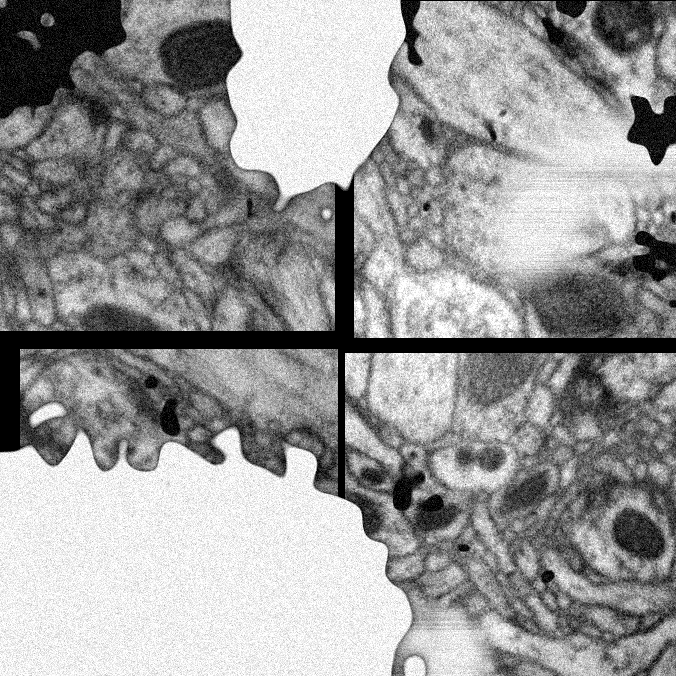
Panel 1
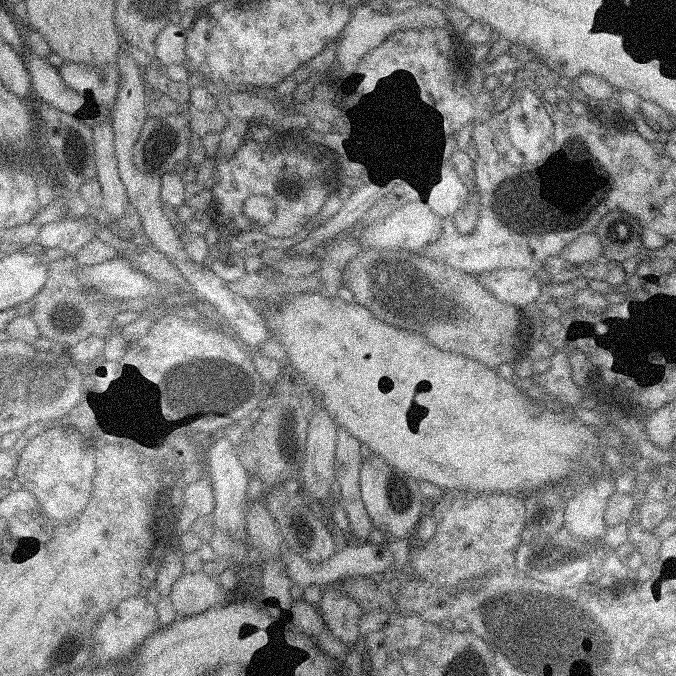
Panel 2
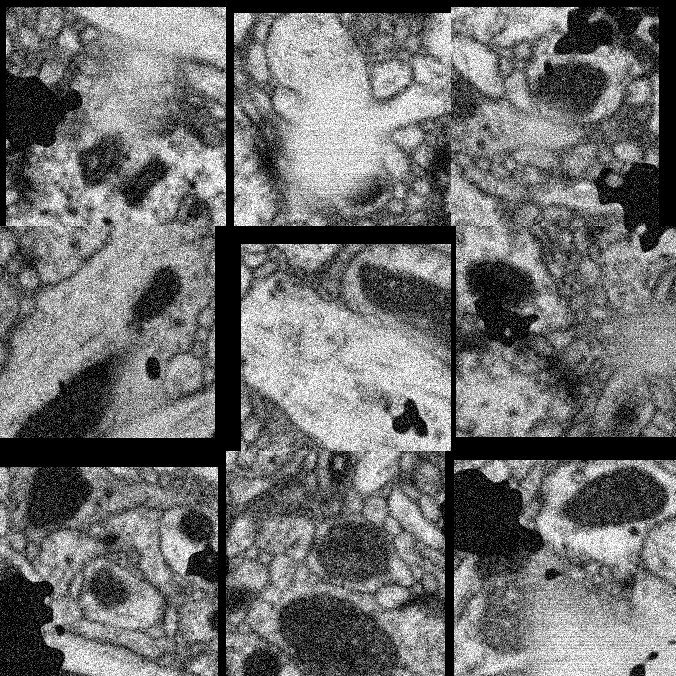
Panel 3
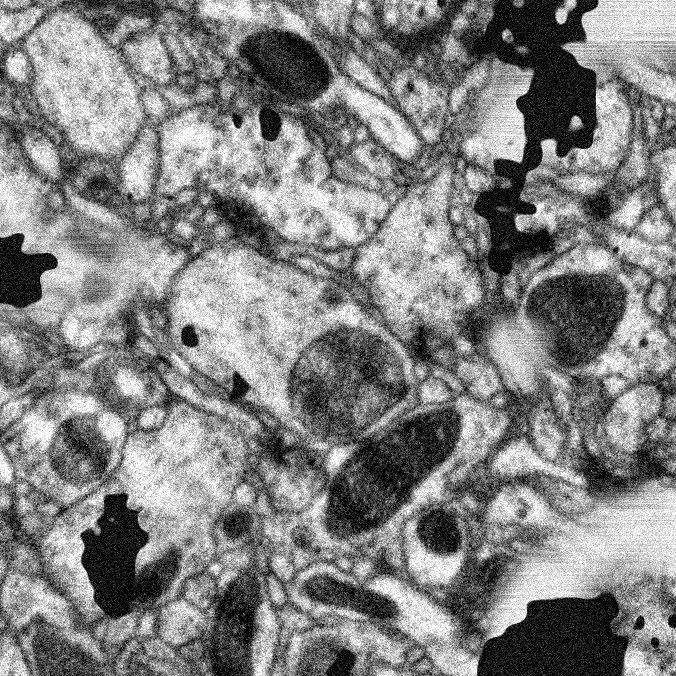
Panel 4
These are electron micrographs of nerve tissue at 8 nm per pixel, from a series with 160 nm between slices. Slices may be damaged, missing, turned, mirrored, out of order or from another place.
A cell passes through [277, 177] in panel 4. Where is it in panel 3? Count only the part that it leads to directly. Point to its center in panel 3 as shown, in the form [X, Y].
[504, 393]

